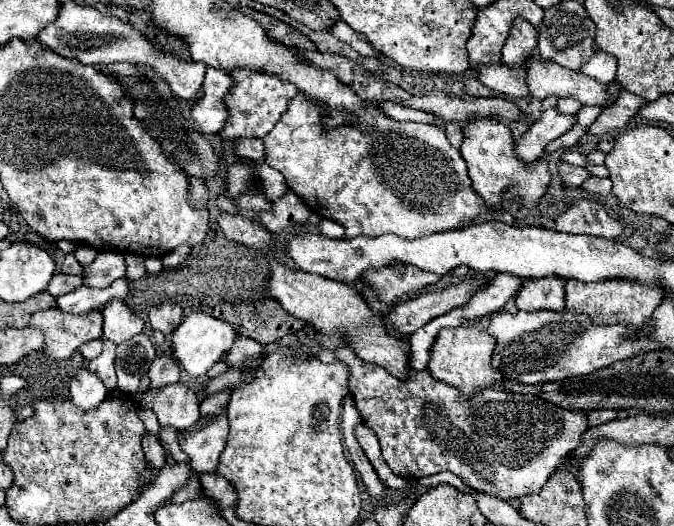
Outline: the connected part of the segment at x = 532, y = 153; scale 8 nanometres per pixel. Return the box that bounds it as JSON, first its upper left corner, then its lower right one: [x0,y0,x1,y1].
[514,108,574,164]

